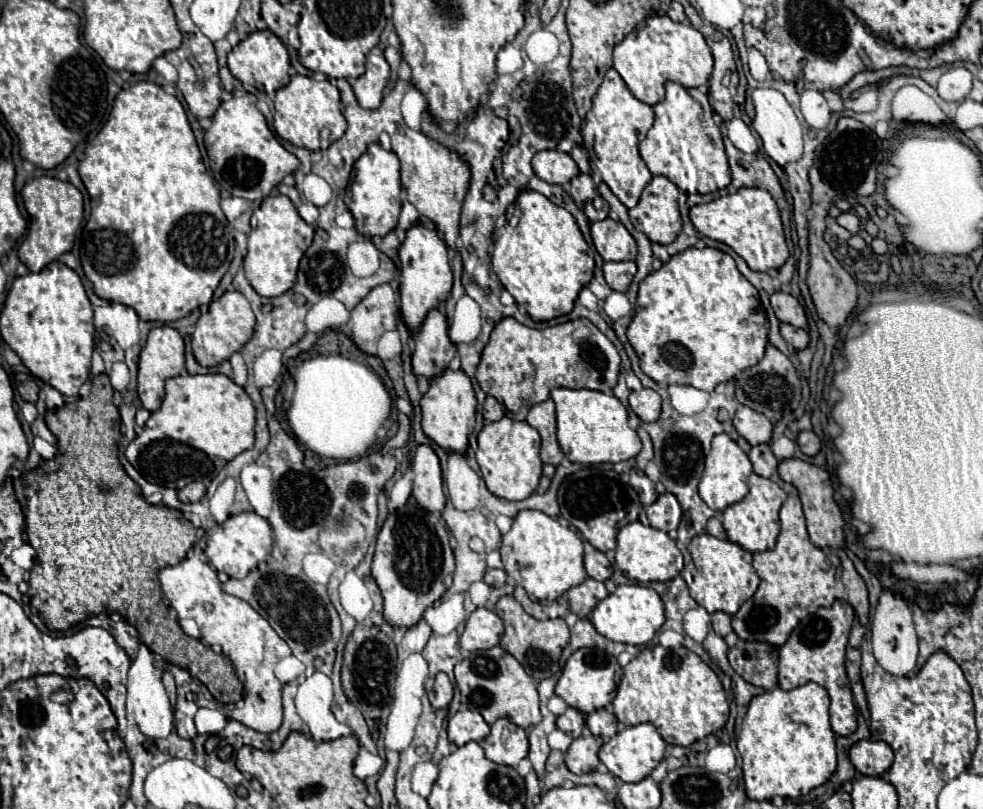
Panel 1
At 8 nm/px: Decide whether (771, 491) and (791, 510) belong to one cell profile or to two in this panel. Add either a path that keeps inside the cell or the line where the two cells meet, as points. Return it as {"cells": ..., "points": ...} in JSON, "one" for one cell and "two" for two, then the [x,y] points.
{"cells":"two","points":[[753,554],[772,550],[776,546],[778,535],[781,531],[779,514],[787,496],[778,480]]}

